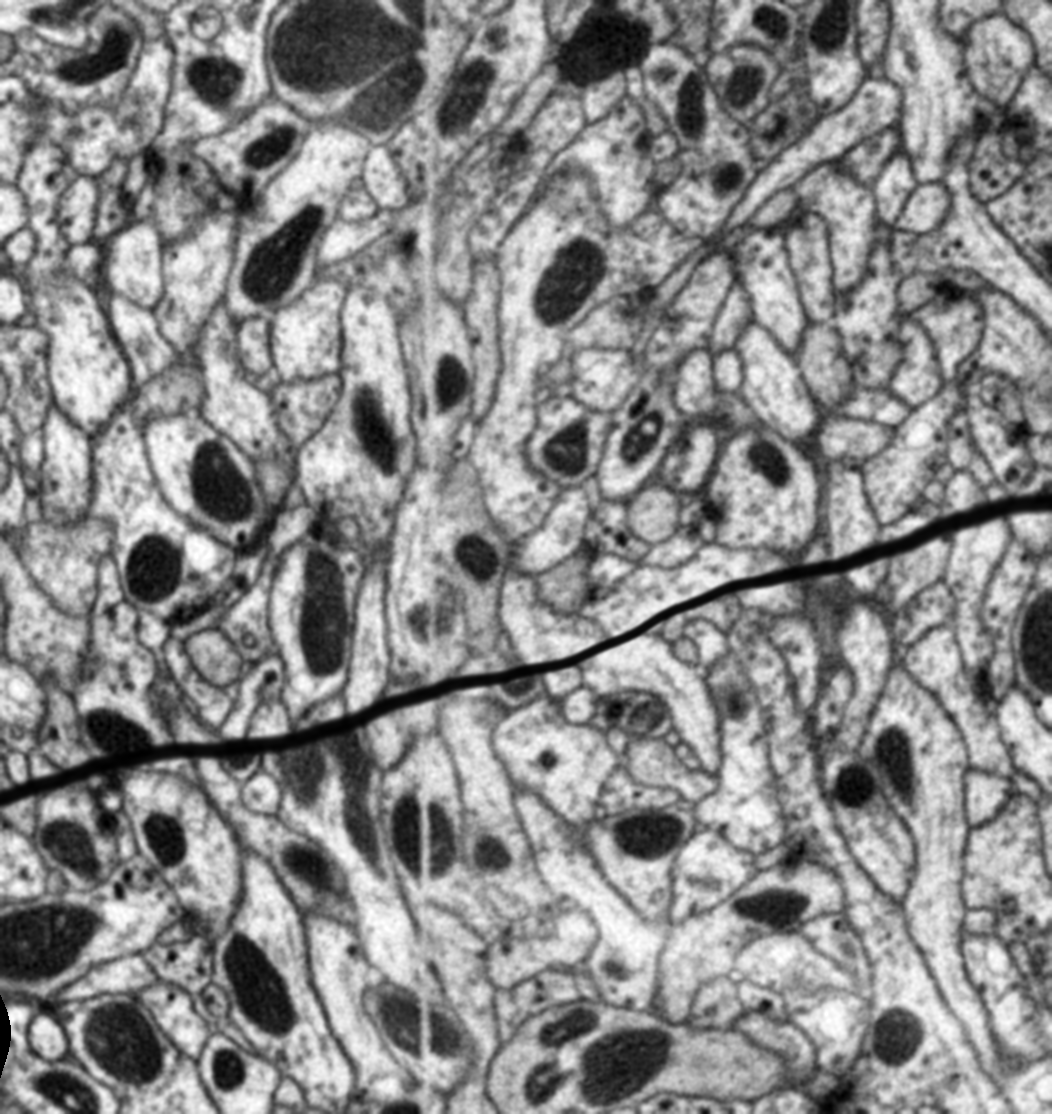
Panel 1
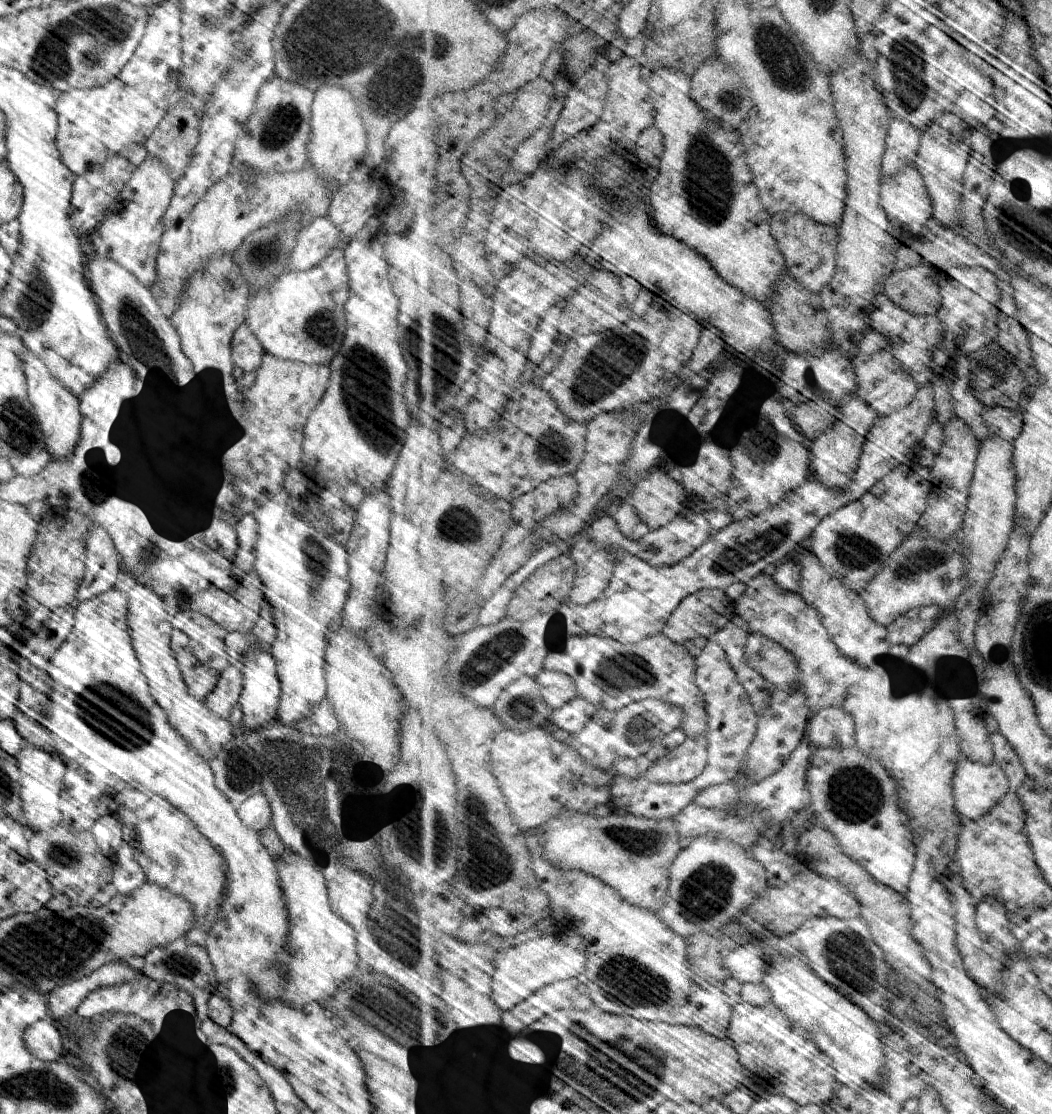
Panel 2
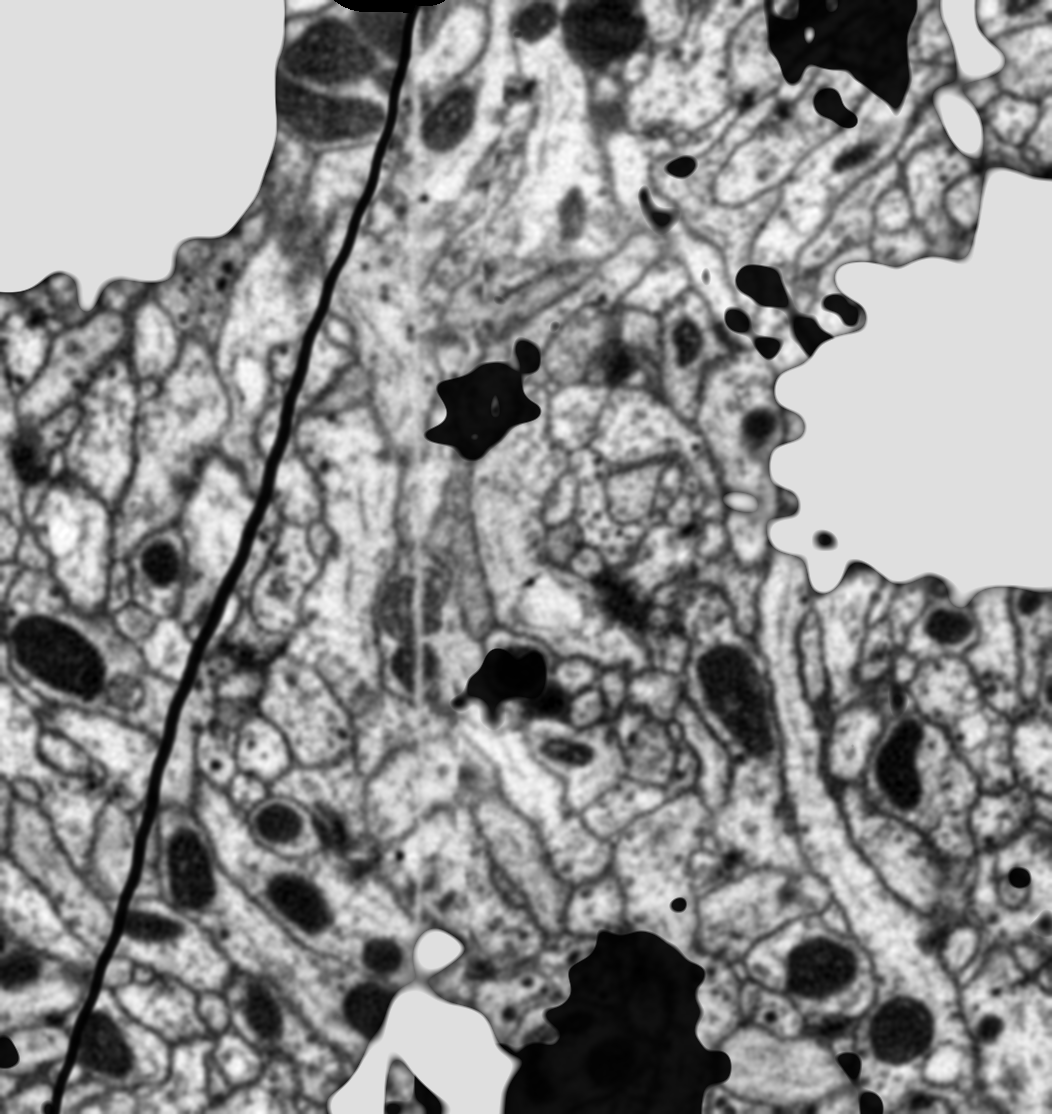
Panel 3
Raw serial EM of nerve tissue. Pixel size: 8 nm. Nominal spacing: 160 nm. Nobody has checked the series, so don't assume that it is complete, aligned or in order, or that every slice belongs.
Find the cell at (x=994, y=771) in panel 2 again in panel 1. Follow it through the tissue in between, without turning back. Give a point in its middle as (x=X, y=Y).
(x=988, y=794)

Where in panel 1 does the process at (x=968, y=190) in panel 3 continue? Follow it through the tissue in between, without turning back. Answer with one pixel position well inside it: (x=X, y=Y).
(x=930, y=204)

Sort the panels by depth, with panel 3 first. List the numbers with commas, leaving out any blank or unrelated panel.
3, 1, 2

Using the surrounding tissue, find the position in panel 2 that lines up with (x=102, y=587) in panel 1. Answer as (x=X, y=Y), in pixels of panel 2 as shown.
(x=98, y=573)

